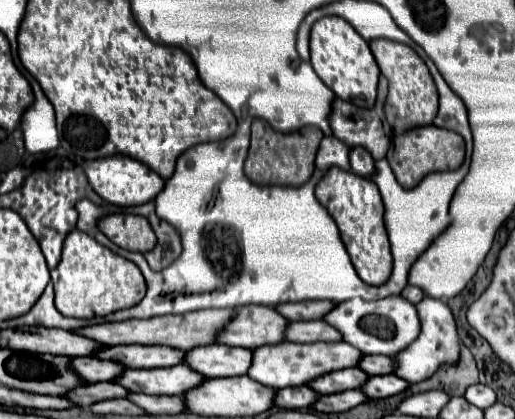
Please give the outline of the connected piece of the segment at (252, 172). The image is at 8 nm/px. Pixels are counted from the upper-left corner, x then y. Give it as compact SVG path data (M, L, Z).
M253 119L251 147L245 161L245 175L257 185L303 185L315 169L315 153L323 131L319 127L301 127L291 133L273 131L263 119Z

